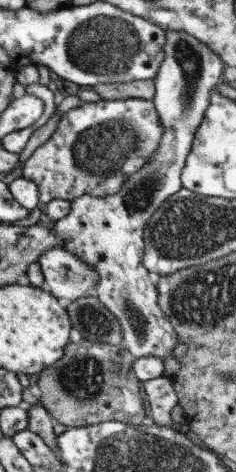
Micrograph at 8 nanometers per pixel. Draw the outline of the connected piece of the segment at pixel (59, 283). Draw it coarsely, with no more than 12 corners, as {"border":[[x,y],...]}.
{"border":[[63,247],[37,263],[57,301],[97,295],[99,273]]}

